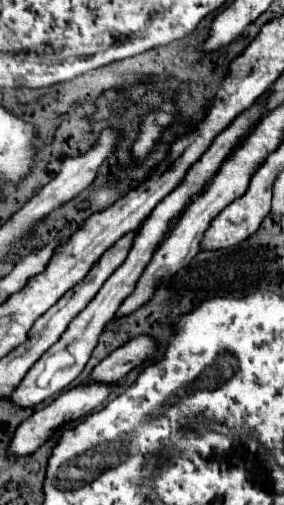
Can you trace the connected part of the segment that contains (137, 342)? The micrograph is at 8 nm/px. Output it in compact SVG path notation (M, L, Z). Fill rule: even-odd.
M137 336L127 344L123 344L121 348L117 348L115 352L111 352L105 360L101 360L89 374L87 382L97 382L97 384L119 382L127 372L143 364L155 352L157 344L149 336Z

